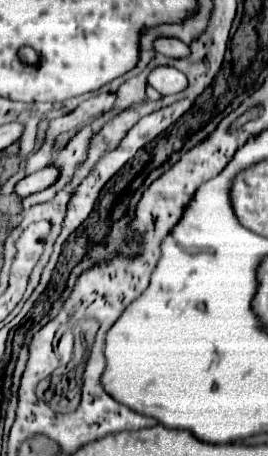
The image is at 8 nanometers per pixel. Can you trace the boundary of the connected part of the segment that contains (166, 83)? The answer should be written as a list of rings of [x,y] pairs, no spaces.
[[[158,65],[150,71],[148,75],[148,83],[160,93],[160,95],[170,95],[170,93],[178,93],[182,91],[188,83],[186,77],[178,71],[172,69],[170,65]]]

